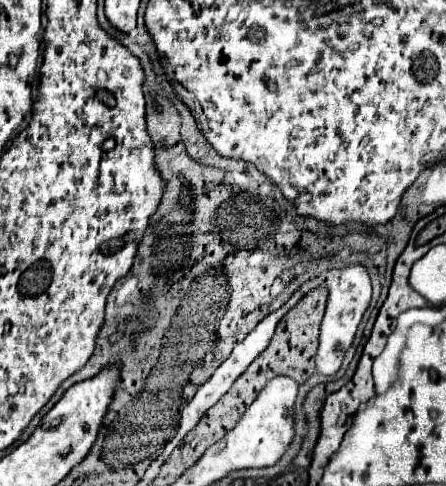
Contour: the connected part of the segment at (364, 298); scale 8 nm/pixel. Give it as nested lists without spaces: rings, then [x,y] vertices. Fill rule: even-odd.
[[[349,264],[345,268],[331,268],[325,270],[323,274],[319,274],[317,278],[311,278],[309,282],[305,282],[299,288],[299,294],[307,294],[309,290],[325,284],[329,286],[329,302],[327,302],[327,310],[325,310],[325,318],[323,318],[323,328],[321,328],[321,342],[319,342],[319,350],[315,356],[315,364],[317,370],[321,374],[335,374],[341,368],[343,356],[347,352],[347,348],[351,346],[357,326],[365,314],[365,310],[369,308],[371,302],[371,278],[365,266],[361,264]]]

